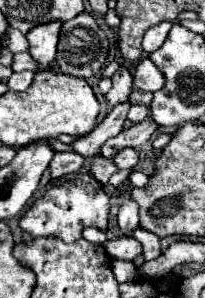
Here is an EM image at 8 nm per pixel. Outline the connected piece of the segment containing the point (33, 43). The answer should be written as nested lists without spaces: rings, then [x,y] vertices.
[[[60,21],[46,23],[40,27],[34,27],[26,33],[26,39],[30,43],[30,55],[38,63],[36,73],[48,71],[54,57],[56,57],[56,45],[58,45],[58,33],[60,33]]]

